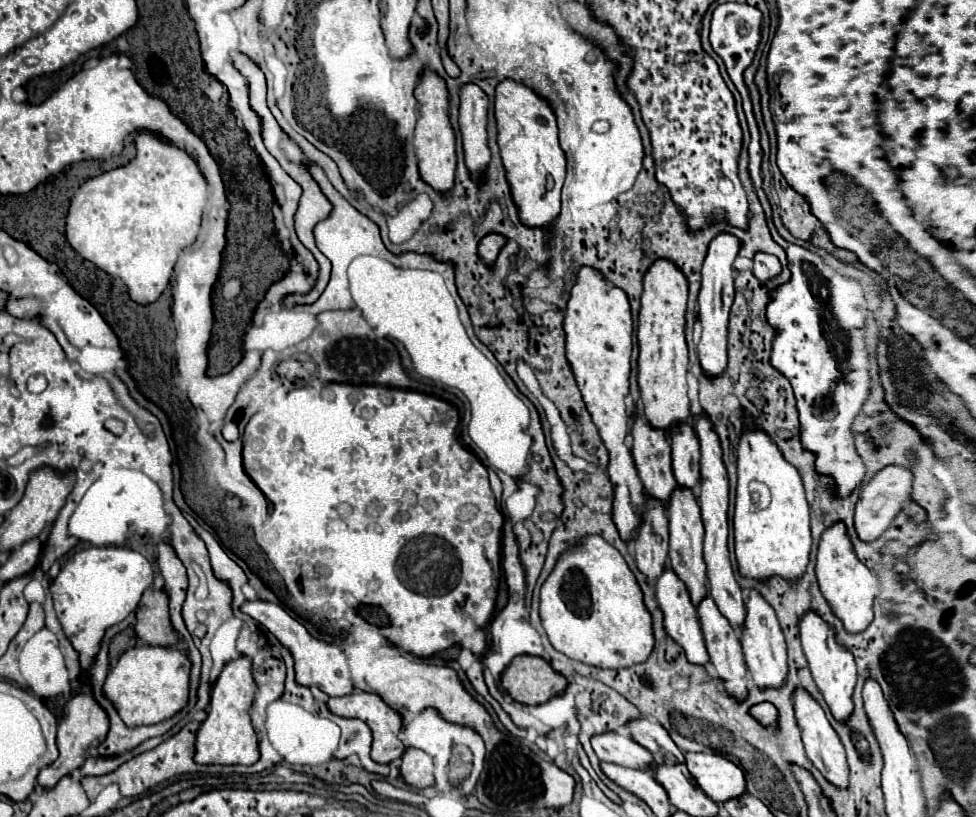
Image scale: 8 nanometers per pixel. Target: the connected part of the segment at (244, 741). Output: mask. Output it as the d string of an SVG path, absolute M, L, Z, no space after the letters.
M246 656L226 662L218 680L212 686L208 718L196 732L196 762L198 764L254 764L260 758L256 732L252 728L248 710L256 692L252 678L252 664Z

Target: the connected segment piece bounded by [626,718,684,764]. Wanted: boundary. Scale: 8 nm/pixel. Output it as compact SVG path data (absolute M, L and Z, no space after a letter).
M636 718L636 720L628 720L626 726L630 728L630 734L632 734L634 742L638 742L648 752L652 752L654 758L662 756L666 764L684 762L682 750L672 742L668 732L656 720Z

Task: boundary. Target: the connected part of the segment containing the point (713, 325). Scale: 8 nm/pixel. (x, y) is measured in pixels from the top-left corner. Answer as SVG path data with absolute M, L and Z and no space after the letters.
M720 234L710 242L708 256L702 266L702 288L698 294L698 316L702 322L702 338L698 342L698 358L700 368L706 378L714 380L716 376L724 374L726 368L726 330L728 330L728 314L734 300L734 258L740 250L738 238L732 234Z

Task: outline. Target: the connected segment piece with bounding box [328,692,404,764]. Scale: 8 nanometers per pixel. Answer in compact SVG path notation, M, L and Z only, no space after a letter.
M352 692L348 696L340 696L340 698L330 698L328 700L328 710L336 716L342 718L358 718L362 722L366 722L372 730L374 742L372 742L372 760L378 764L388 764L396 758L400 758L404 754L404 744L398 740L398 732L402 728L402 718L398 712L394 712L388 704L384 704L384 700L376 694L368 694L368 692Z

